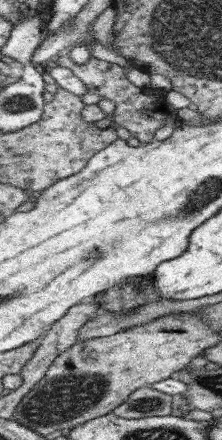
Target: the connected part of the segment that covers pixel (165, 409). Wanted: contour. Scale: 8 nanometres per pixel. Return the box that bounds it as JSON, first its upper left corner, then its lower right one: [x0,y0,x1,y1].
[113,386,172,419]

